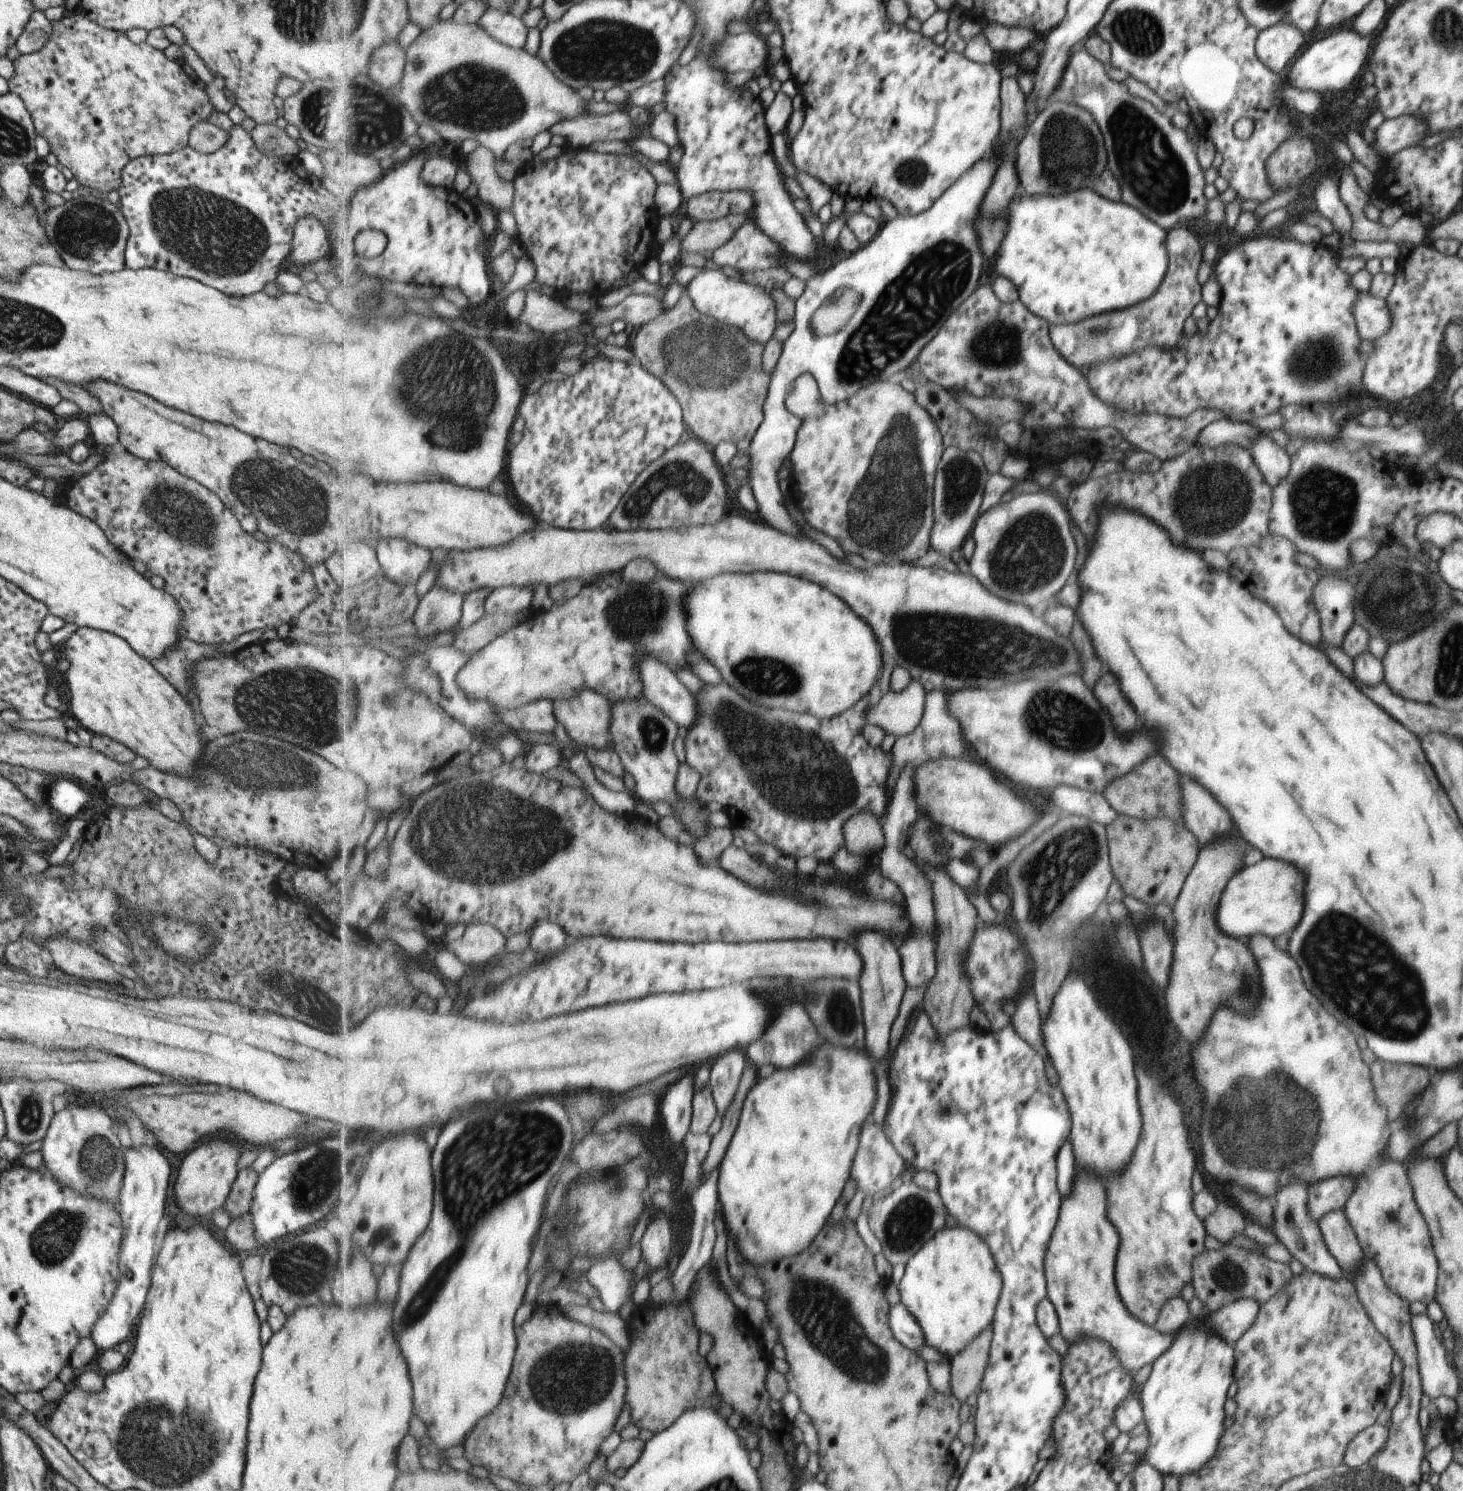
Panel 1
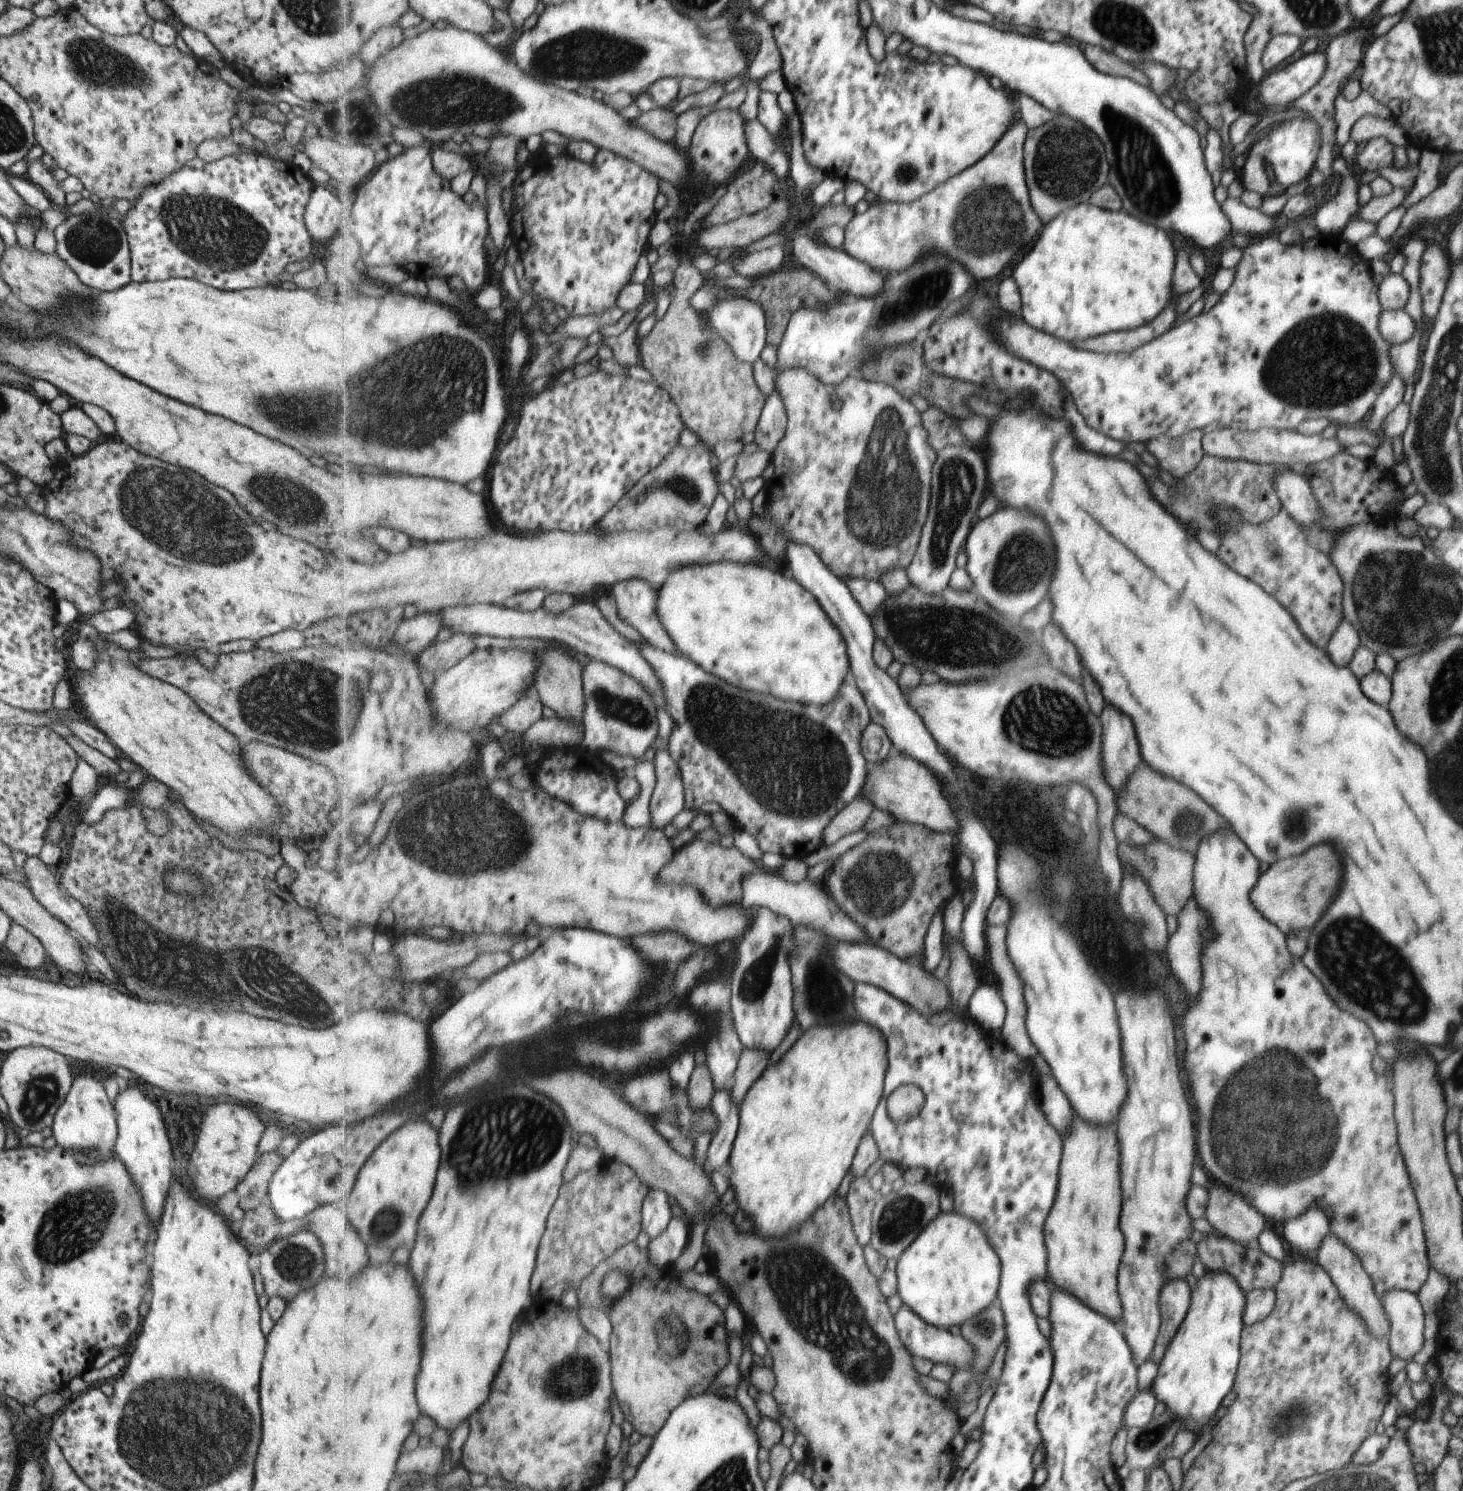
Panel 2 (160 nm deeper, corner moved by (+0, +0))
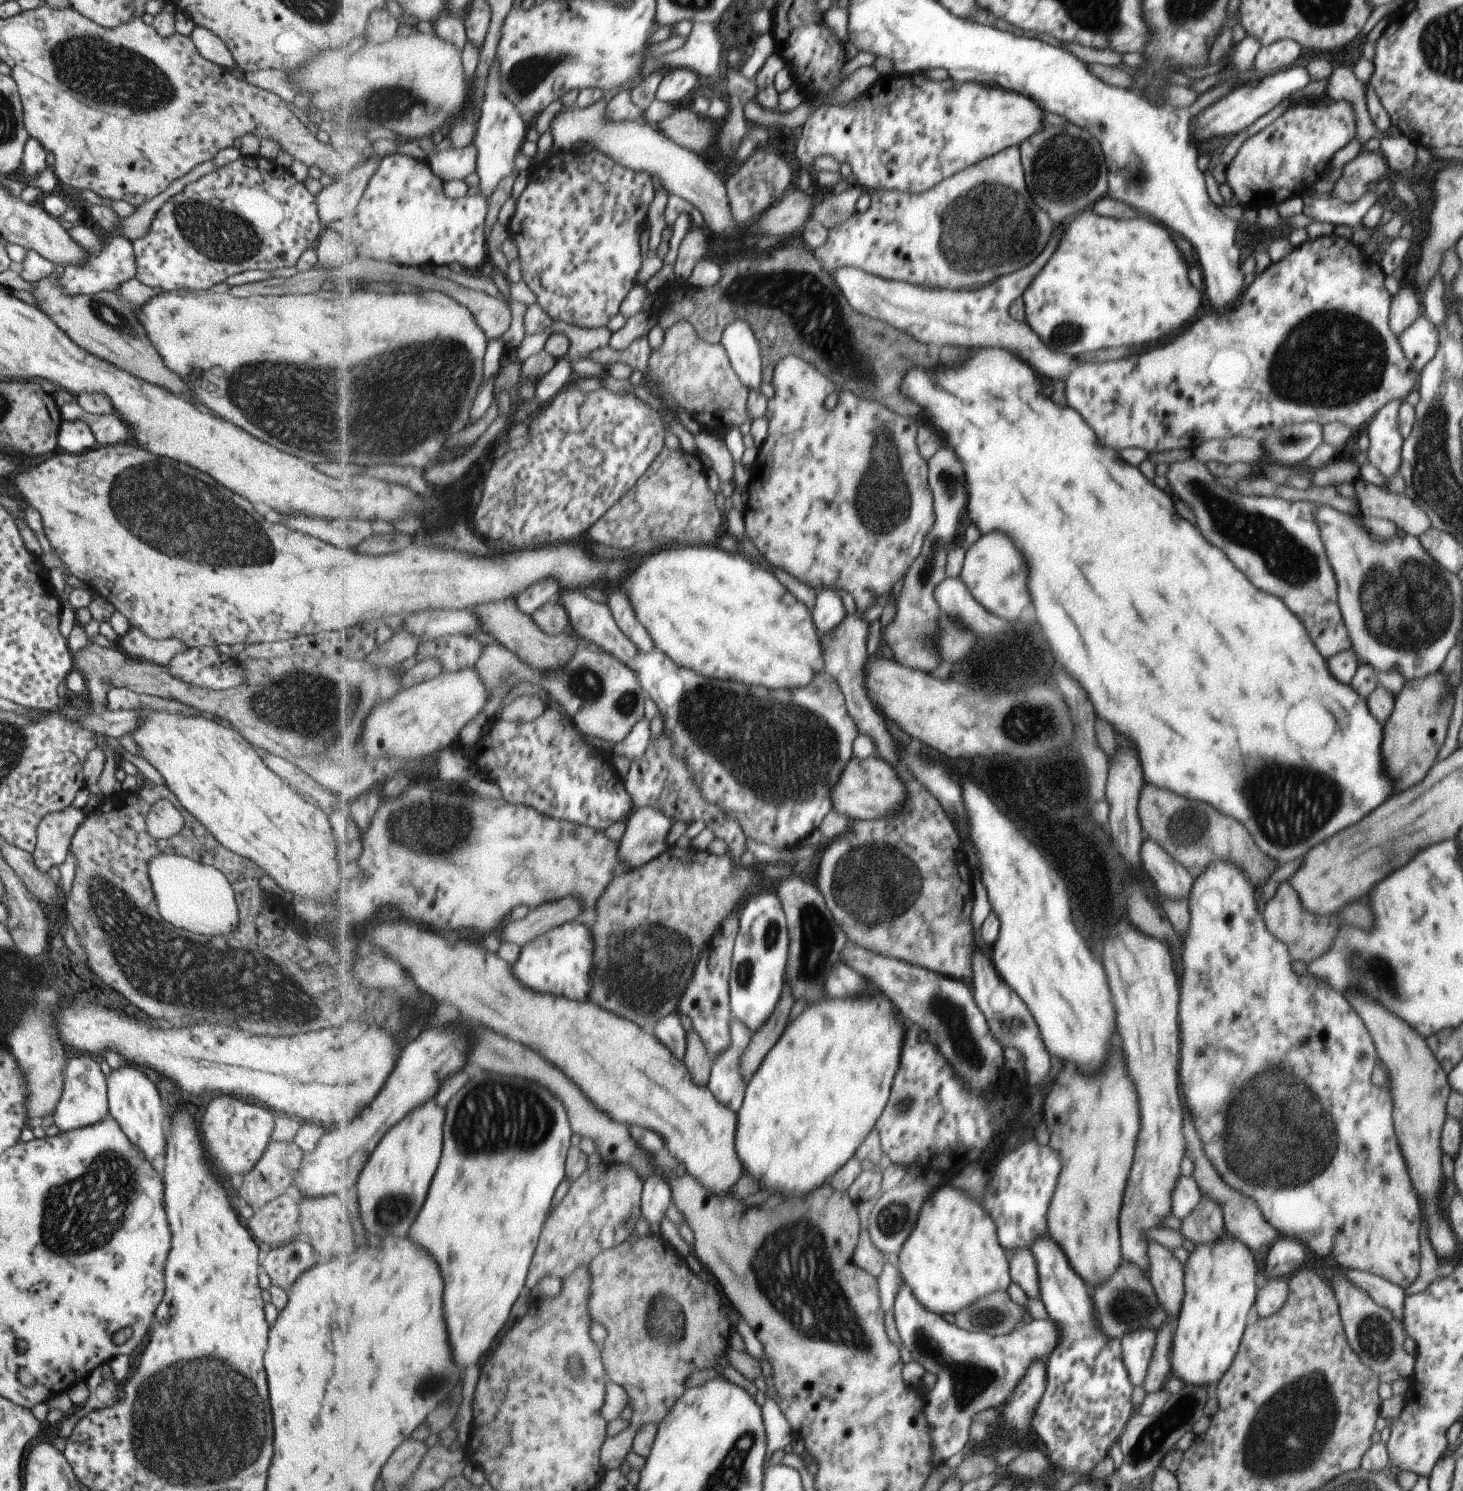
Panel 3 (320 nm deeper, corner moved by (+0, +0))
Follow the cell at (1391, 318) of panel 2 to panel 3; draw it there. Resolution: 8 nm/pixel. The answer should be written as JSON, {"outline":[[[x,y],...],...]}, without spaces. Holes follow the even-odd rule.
{"outline":[[[1422,313],[1398,339],[1415,371],[1421,371],[1435,358],[1439,347],[1439,330]]]}

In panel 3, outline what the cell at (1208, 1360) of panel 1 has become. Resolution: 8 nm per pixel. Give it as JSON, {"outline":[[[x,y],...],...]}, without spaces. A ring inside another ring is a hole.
{"outline":[[[1224,1230],[1223,1235],[1214,1242],[1195,1243],[1194,1250],[1188,1253],[1184,1272],[1186,1294],[1183,1296],[1183,1310],[1179,1312],[1174,1324],[1170,1375],[1181,1378],[1186,1385],[1206,1385],[1212,1394],[1214,1386],[1222,1380],[1242,1346],[1242,1338],[1246,1334],[1246,1316],[1254,1306],[1254,1296],[1257,1296],[1258,1264],[1250,1247]]]}

